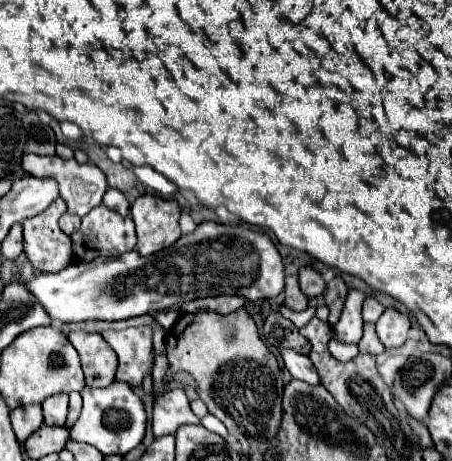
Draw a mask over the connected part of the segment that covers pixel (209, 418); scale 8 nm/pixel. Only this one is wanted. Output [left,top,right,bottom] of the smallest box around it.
[201,414,227,436]

